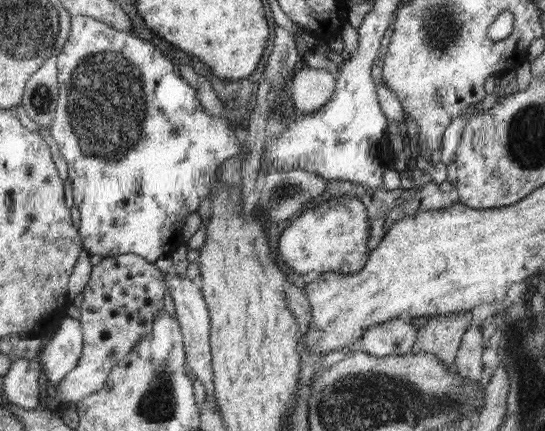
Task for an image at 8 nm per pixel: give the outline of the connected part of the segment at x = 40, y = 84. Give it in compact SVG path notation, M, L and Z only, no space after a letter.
M52 56L32 75L26 85L21 106L38 125L49 126L54 121L59 96L57 58Z

